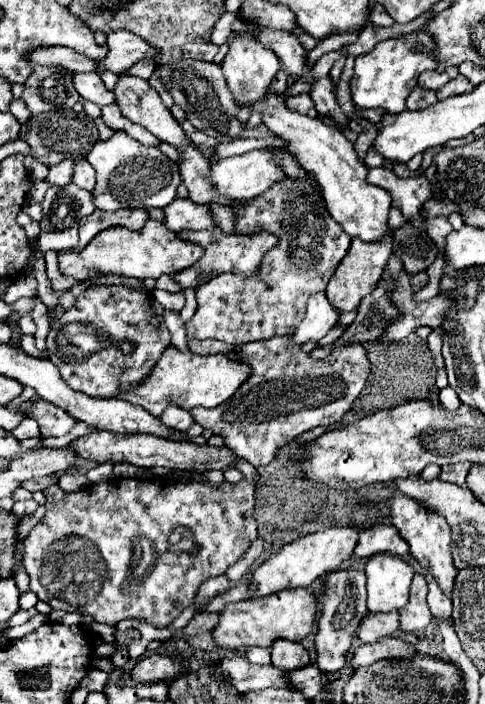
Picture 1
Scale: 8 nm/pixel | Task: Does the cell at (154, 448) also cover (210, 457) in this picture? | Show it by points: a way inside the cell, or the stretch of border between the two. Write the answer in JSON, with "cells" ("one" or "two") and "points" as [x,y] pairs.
{"cells":"one","points":[[182,449]]}

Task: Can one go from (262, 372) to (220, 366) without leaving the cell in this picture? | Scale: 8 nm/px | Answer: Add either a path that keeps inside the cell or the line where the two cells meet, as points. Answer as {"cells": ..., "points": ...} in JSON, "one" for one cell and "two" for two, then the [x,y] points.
{"cells":"two","points":[[219,406],[219,404],[230,400],[231,396],[238,392],[238,389],[246,383],[247,378],[251,375],[251,367],[240,360]]}

